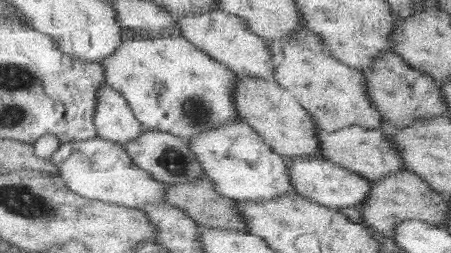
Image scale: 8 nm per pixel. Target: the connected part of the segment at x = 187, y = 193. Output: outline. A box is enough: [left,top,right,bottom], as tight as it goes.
[166,178,249,232]

